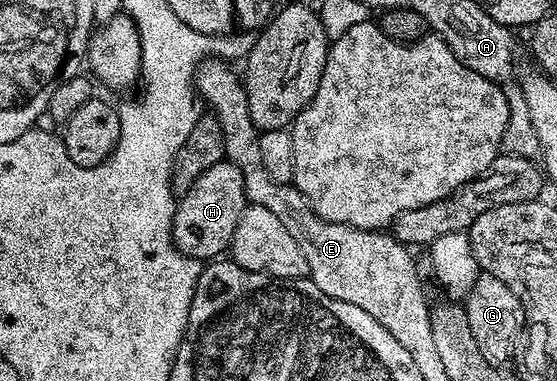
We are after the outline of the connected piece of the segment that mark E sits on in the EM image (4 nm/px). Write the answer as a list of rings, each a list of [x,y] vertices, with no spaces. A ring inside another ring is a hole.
[[[218,58],[201,63],[196,69],[194,86],[197,96],[203,102],[205,99],[212,106],[211,114],[222,129],[224,159],[233,163],[238,173],[242,173],[242,185],[246,189],[248,202],[262,205],[262,209],[270,209],[270,213],[274,213],[274,217],[278,217],[278,221],[286,225],[290,237],[294,237],[302,253],[306,253],[308,278],[314,285],[318,285],[318,289],[322,289],[322,293],[326,293],[326,297],[334,297],[338,301],[358,305],[358,309],[370,313],[370,317],[374,317],[374,321],[385,327],[398,342],[400,342],[400,331],[396,331],[396,327],[404,327],[404,331],[408,331],[408,327],[412,327],[412,331],[416,331],[416,327],[424,327],[424,312],[430,309],[430,305],[429,302],[424,301],[424,293],[420,289],[419,281],[416,280],[416,263],[408,252],[411,250],[405,244],[399,243],[390,233],[380,229],[361,231],[358,227],[347,227],[344,223],[327,223],[325,219],[312,212],[306,197],[294,185],[276,183],[274,177],[270,177],[270,173],[266,173],[266,168],[262,166],[262,152],[258,150],[260,132],[250,121],[241,76],[237,72],[235,75],[228,67],[231,66],[225,60]]]

